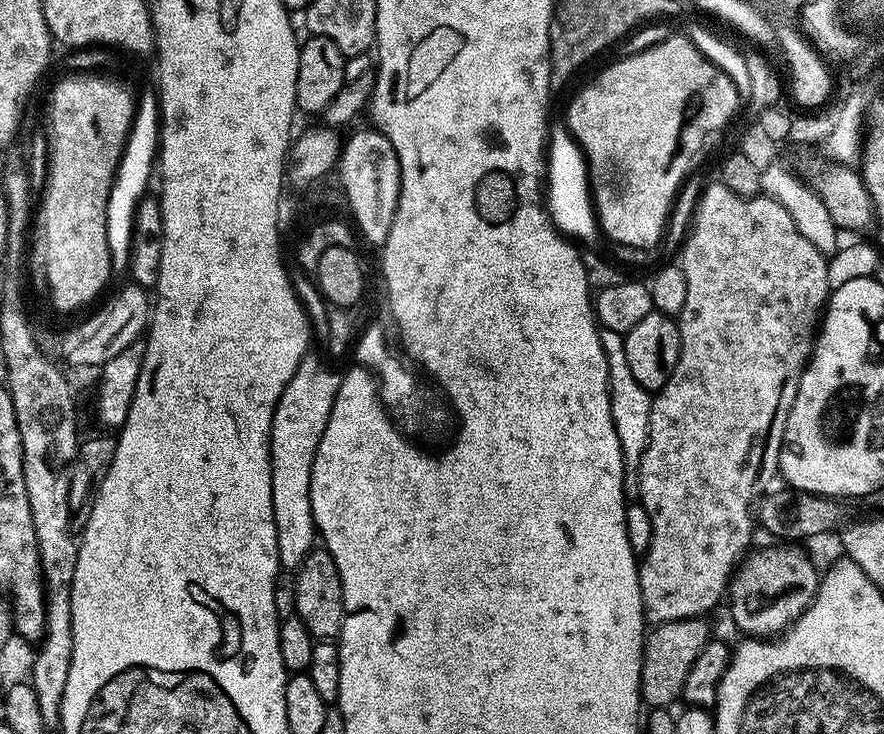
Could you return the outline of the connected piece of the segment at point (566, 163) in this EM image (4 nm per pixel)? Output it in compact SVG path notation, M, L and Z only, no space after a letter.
M553 125L549 131L546 156L546 204L552 223L571 239L594 246L600 239L599 223L591 199L587 161L571 133L563 126Z

